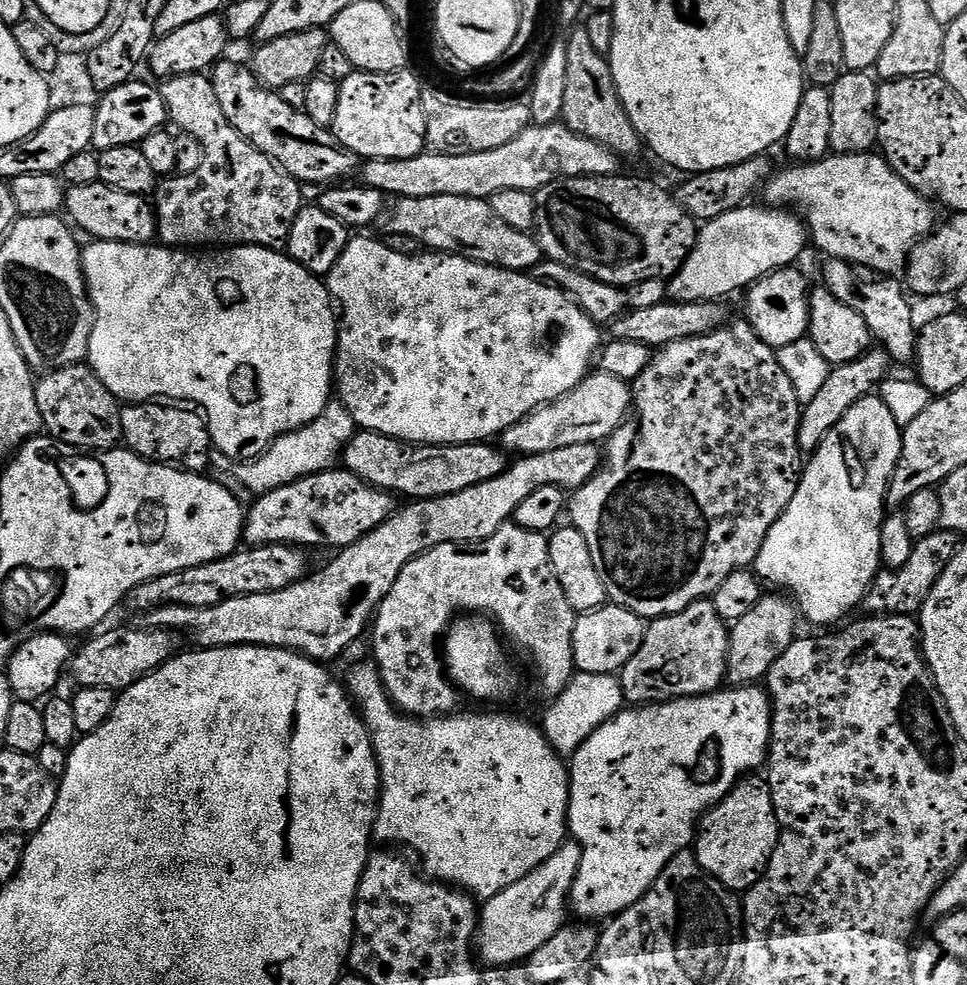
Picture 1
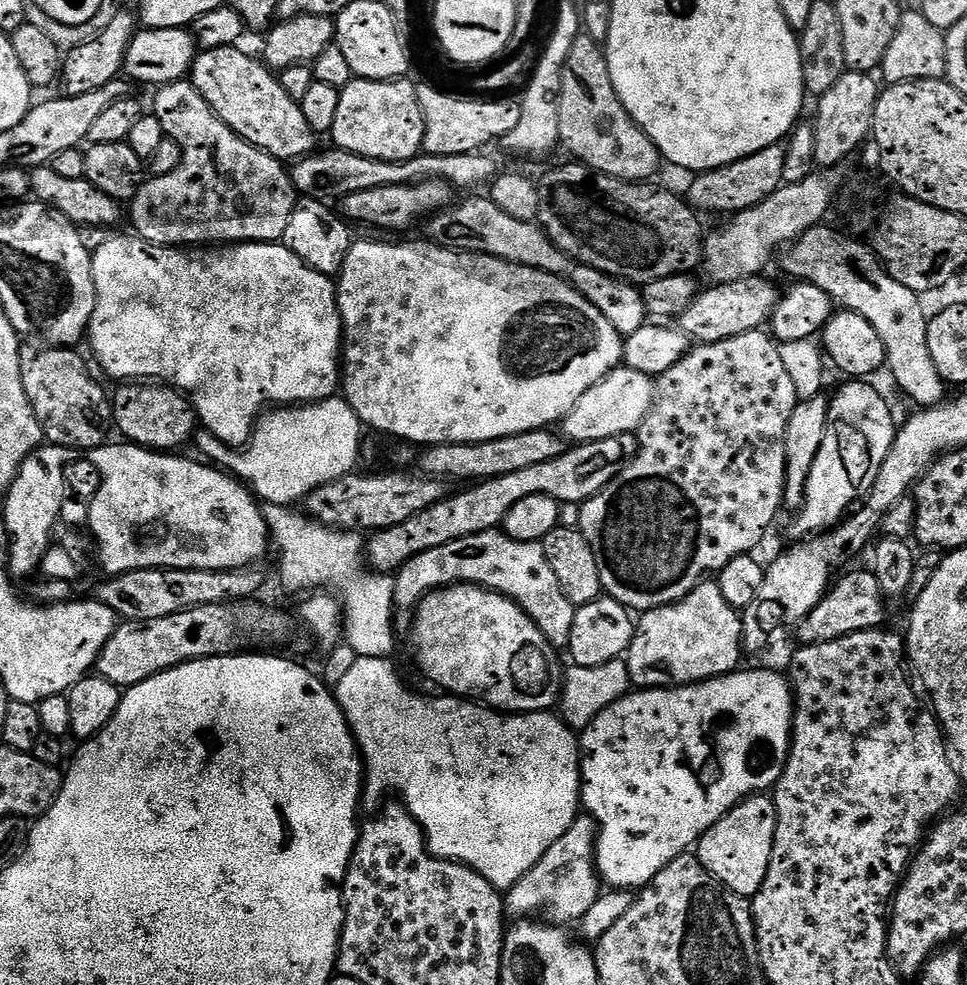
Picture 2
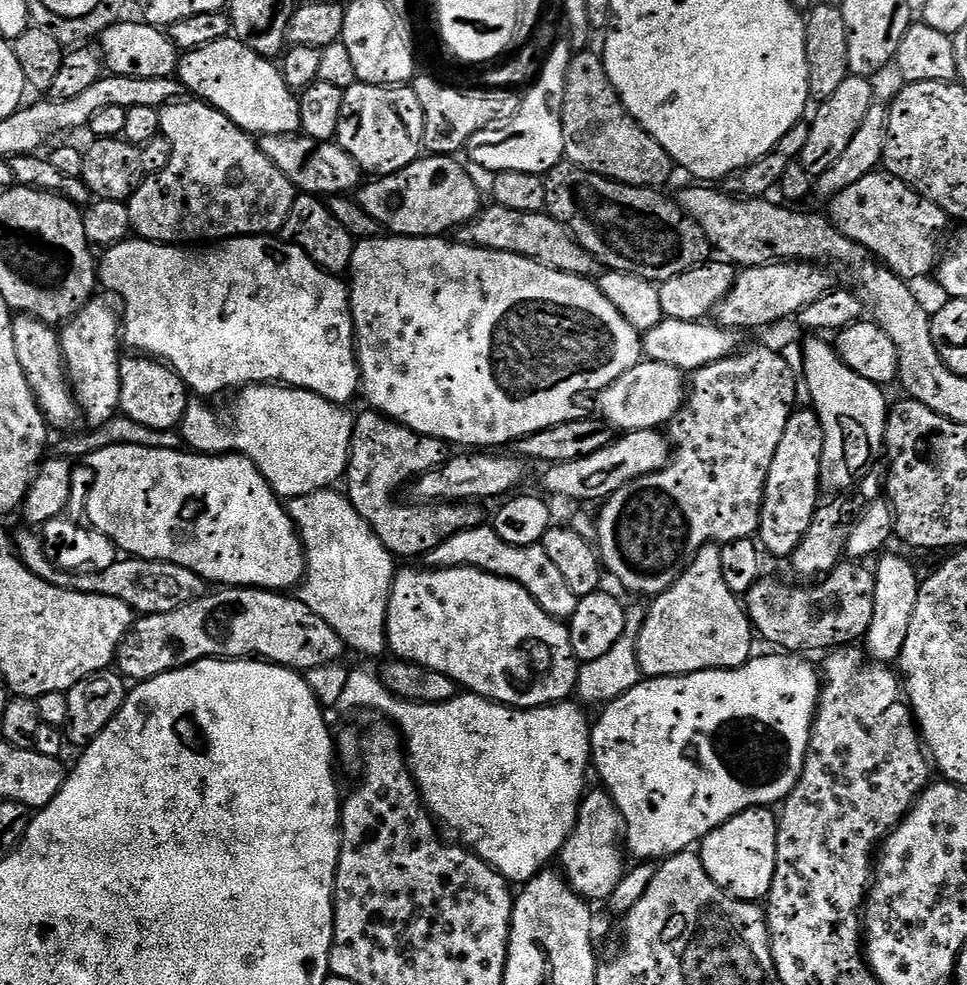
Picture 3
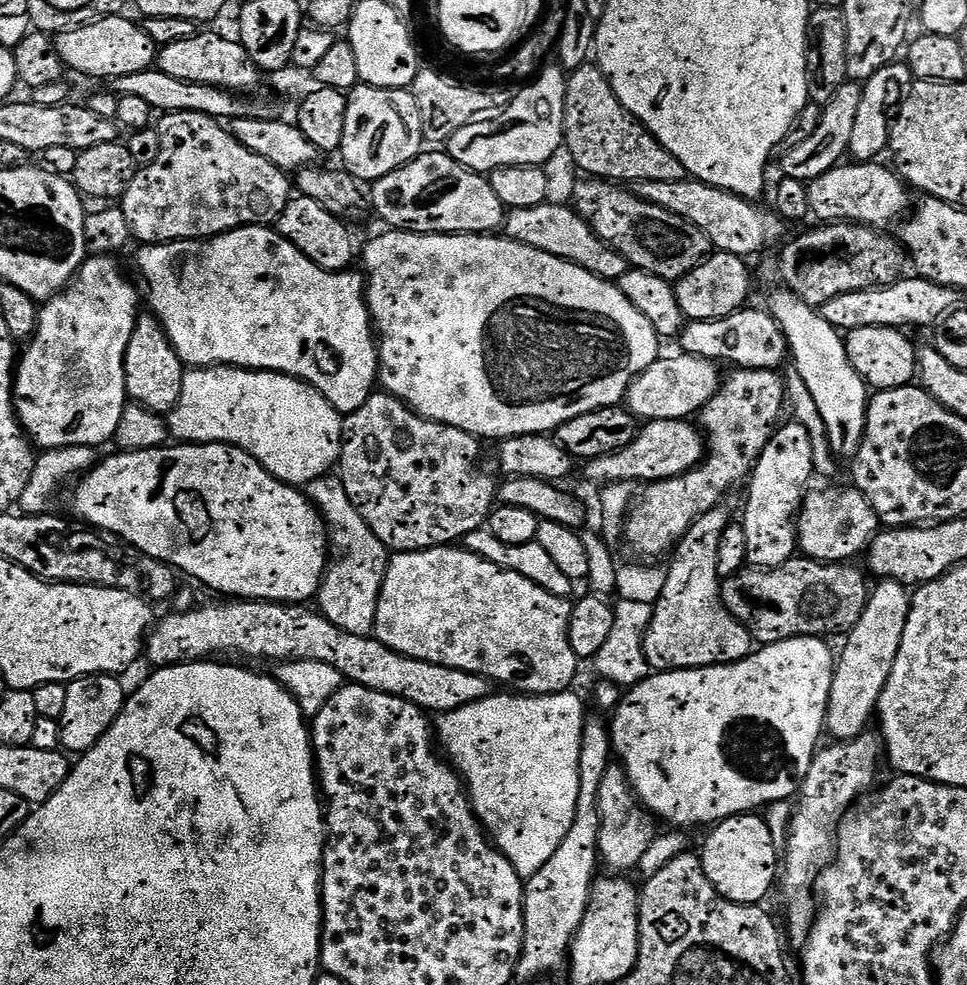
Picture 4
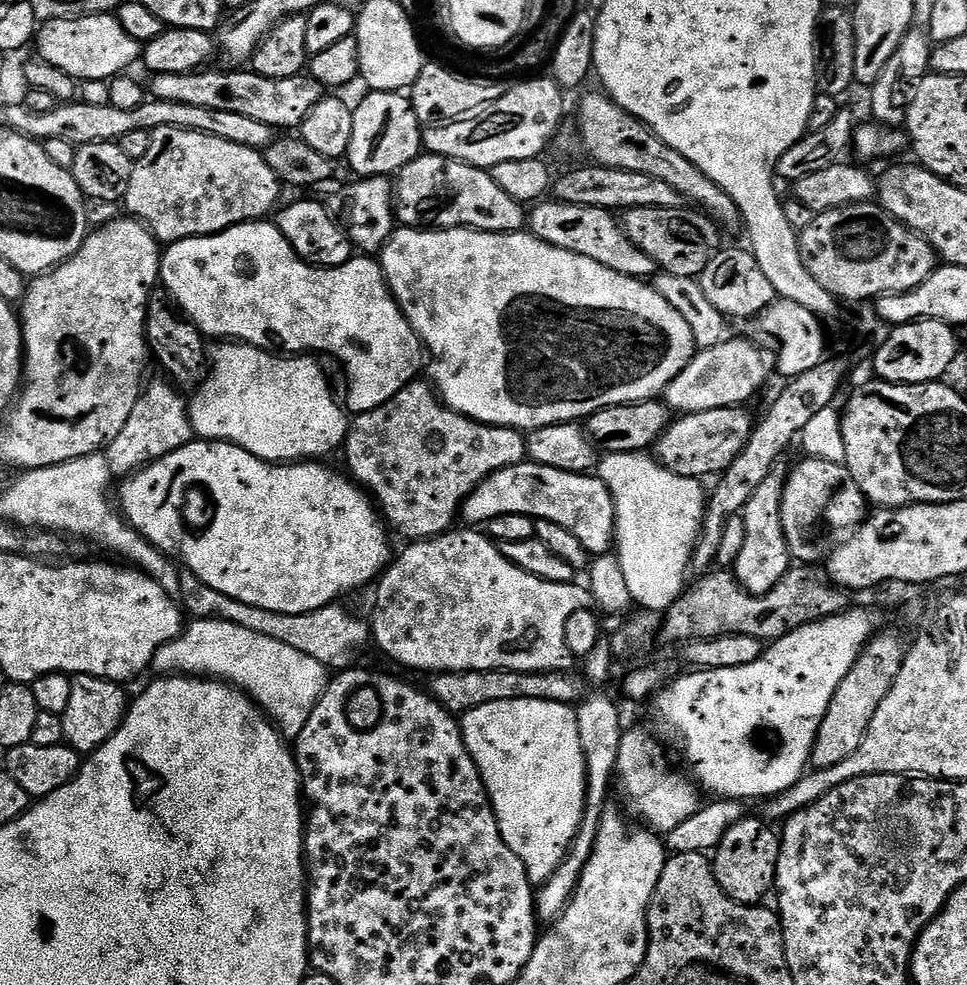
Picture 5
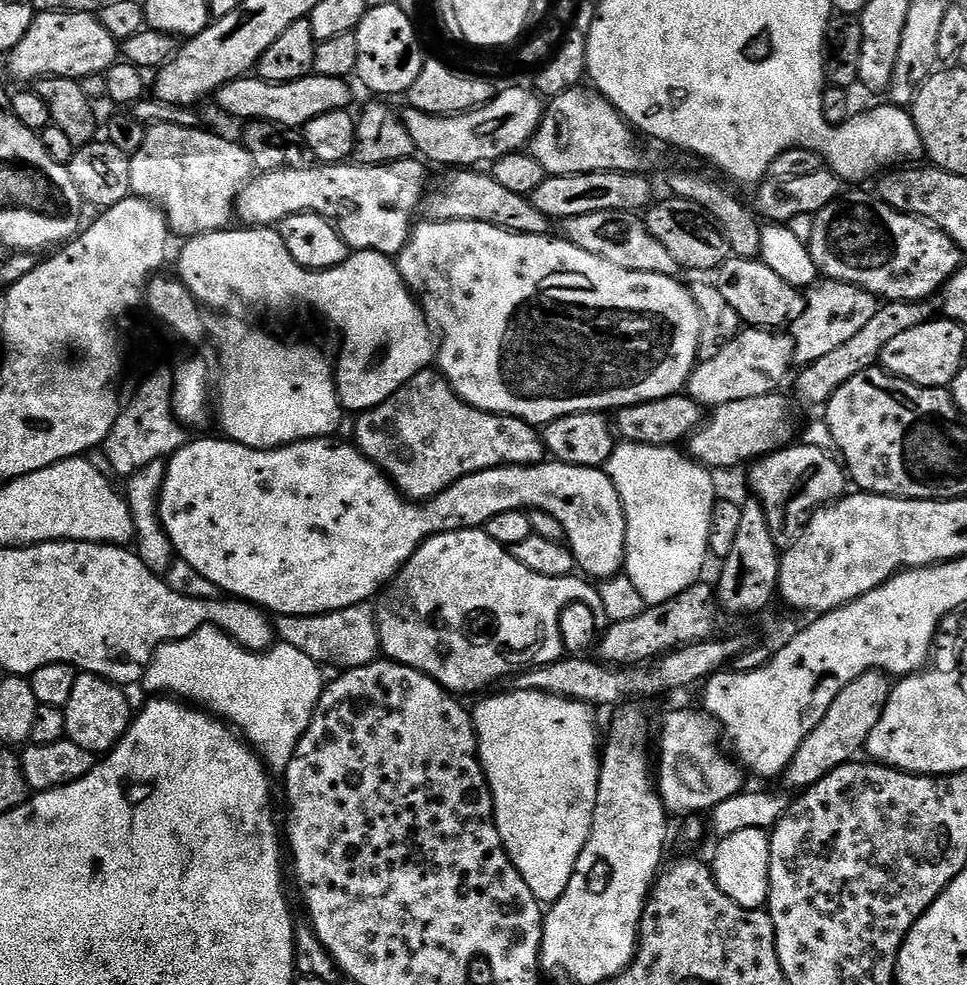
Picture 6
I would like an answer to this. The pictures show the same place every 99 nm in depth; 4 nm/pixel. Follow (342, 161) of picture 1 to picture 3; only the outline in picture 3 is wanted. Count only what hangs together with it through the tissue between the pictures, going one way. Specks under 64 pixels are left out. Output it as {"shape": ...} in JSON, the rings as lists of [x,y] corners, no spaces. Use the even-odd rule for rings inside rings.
{"shape":[[[229,38],[183,53],[176,76],[193,97],[211,104],[253,137],[290,136],[301,131],[300,101],[286,86],[284,73],[271,59],[259,56],[241,40]]]}

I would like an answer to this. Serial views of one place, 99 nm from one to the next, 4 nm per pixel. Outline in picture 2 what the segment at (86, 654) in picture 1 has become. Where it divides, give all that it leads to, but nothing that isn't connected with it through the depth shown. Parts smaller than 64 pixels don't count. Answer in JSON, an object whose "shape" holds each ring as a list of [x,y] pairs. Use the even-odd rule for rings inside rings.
{"shape":[[[259,599],[234,600],[222,604],[207,604],[197,608],[188,608],[166,618],[149,620],[126,620],[117,623],[114,634],[102,646],[100,657],[96,659],[95,671],[102,678],[114,682],[121,690],[134,687],[146,678],[154,678],[156,673],[177,668],[187,660],[205,660],[208,656],[231,656],[243,653],[251,644],[280,644],[292,632],[292,620],[280,608],[271,608],[268,604],[259,604]]]}

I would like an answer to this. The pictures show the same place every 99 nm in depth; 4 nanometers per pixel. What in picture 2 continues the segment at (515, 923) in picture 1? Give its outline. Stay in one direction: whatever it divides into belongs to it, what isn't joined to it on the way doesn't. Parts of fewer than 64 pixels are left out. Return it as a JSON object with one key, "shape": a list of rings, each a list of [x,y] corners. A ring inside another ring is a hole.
{"shape":[[[577,815],[570,830],[566,830],[566,834],[562,834],[546,854],[542,854],[540,861],[515,886],[507,889],[507,915],[512,918],[541,916],[556,926],[568,926],[571,920],[572,923],[579,922],[602,891],[602,881],[596,870],[597,835],[598,829],[592,817]]]}

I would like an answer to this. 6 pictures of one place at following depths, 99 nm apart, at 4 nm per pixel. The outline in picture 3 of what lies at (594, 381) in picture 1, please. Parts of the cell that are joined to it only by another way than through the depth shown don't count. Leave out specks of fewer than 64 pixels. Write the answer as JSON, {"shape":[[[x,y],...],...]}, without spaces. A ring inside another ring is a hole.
{"shape":[[[645,359],[635,364],[622,378],[599,393],[600,412],[621,433],[648,432],[661,424],[672,423],[686,396],[686,376],[674,366],[660,364],[657,360]]]}

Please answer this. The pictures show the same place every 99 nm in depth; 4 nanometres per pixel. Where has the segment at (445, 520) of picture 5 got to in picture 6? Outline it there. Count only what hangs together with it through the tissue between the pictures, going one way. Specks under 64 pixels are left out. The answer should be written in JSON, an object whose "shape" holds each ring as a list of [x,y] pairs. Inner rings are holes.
{"shape":[[[436,370],[413,371],[408,381],[390,398],[386,398],[386,402],[359,413],[355,419],[355,447],[396,485],[401,496],[413,502],[430,500],[440,492],[445,492],[454,482],[475,472],[487,468],[538,464],[546,456],[541,433],[533,425],[513,416],[503,416],[470,406],[451,388],[447,378]]]}

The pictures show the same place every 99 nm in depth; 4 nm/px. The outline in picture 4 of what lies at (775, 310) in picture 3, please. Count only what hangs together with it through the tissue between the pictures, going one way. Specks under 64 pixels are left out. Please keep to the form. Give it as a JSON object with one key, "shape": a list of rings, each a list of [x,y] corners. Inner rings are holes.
{"shape":[[[828,222],[823,226],[816,226],[813,232],[792,240],[780,252],[780,276],[787,287],[796,291],[802,299],[813,306],[823,306],[834,298],[847,292],[861,292],[867,288],[895,284],[905,275],[904,256],[906,249],[899,239],[891,240],[887,231],[867,224],[851,222]]]}

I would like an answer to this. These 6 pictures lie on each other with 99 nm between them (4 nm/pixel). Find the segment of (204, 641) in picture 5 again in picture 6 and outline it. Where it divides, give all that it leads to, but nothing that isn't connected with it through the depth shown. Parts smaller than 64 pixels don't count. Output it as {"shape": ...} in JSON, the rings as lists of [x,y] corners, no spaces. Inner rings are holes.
{"shape":[[[180,642],[161,644],[152,658],[152,665],[144,673],[143,687],[148,687],[152,694],[171,694],[181,701],[203,706],[211,715],[231,725],[251,745],[256,755],[273,773],[287,772],[288,764],[296,753],[298,742],[306,734],[312,721],[312,715],[316,712],[316,703],[319,702],[326,687],[326,680],[320,677],[321,665],[306,654],[302,654],[302,650],[294,650],[294,646],[283,642],[277,643],[267,652],[247,652],[246,649],[229,643],[227,645],[228,656],[224,656],[220,660],[222,667],[232,668],[229,672],[196,672],[199,668],[206,667],[208,660],[204,656],[196,657],[190,649],[184,647],[188,646]],[[168,664],[172,668],[176,668],[180,664],[180,668],[184,672],[168,672]]]}

